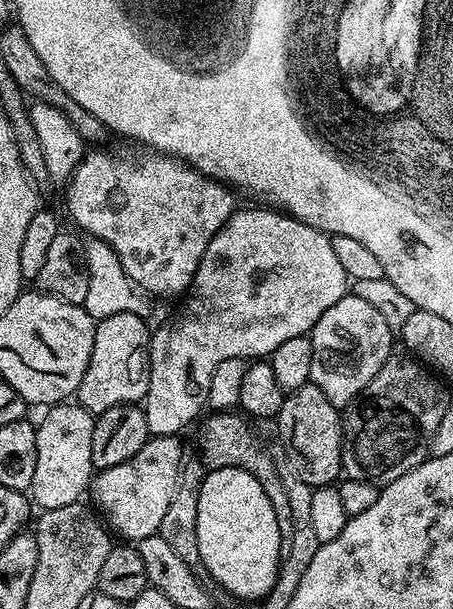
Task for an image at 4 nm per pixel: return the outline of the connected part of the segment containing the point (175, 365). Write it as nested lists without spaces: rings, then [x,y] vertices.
[[[263,205],[255,206],[259,207],[247,207],[244,211],[243,208],[236,209],[232,213],[229,221],[215,234],[213,241],[209,241],[209,249],[205,249],[205,257],[201,257],[201,265],[197,265],[197,273],[182,300],[182,302],[184,301],[183,308],[176,313],[175,319],[161,324],[159,328],[156,326],[152,330],[151,348],[149,349],[151,372],[149,373],[149,389],[145,400],[147,424],[152,436],[178,436],[179,431],[185,430],[191,422],[194,424],[204,414],[209,397],[209,381],[213,381],[215,370],[217,365],[221,365],[221,361],[229,361],[230,359],[259,361],[264,357],[269,357],[275,352],[277,345],[289,341],[292,337],[301,337],[310,333],[315,327],[315,322],[321,317],[321,313],[325,313],[325,309],[329,309],[329,305],[337,305],[337,301],[341,301],[341,297],[348,294],[349,280],[347,274],[345,269],[341,269],[341,265],[333,253],[331,236],[327,232],[318,231],[313,225],[305,225],[300,219],[294,219],[292,215],[288,215],[282,210],[268,209]]]

